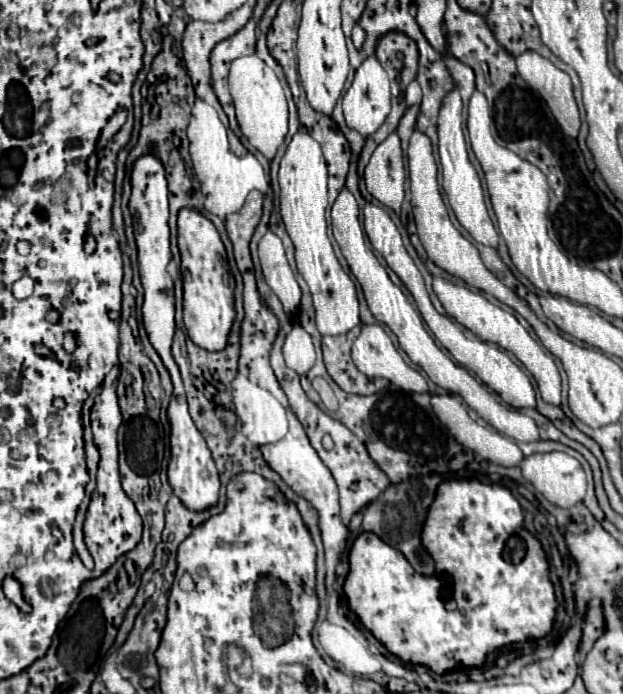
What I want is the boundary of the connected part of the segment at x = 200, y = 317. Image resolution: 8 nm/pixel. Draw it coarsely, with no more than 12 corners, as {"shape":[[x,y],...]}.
{"shape":[[184,207],[178,249],[184,325],[220,351],[234,281],[214,223]]}

